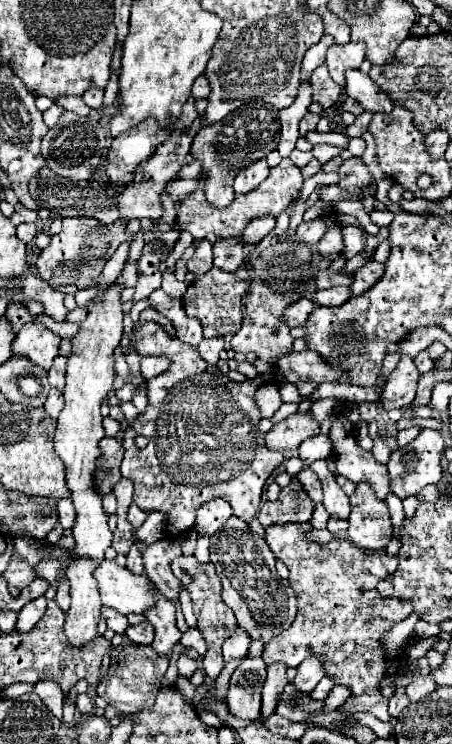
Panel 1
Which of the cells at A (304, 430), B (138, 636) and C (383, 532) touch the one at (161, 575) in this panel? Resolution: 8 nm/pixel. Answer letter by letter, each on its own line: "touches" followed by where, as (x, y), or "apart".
A: apart
B: apart
C: apart

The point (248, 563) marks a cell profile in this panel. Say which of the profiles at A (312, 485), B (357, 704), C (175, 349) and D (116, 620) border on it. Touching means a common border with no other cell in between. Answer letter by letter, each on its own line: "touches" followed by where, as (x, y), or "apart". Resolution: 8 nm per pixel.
A: apart
B: touches (296, 610)
C: touches (240, 518)
D: apart

